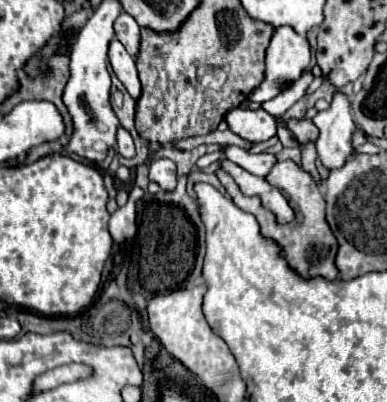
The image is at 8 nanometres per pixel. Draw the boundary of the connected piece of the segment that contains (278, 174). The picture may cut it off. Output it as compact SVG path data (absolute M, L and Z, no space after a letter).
M277 161L273 165L273 169L269 171L269 175L265 175L267 183L277 187L281 191L281 195L287 199L287 203L291 205L291 209L295 211L295 219L291 223L285 223L285 225L279 225L275 221L275 215L261 205L259 197L243 195L241 189L237 187L235 179L229 173L225 173L221 167L217 169L217 177L223 183L223 187L227 189L227 193L231 195L231 199L243 211L249 211L259 219L263 235L275 239L283 247L283 253L285 253L287 261L291 263L291 267L295 271L299 271L299 275L303 275L303 277L323 275L325 279L331 279L331 281L339 277L339 269L335 267L337 239L335 239L329 223L325 221L325 199L323 199L323 195L319 191L319 185L315 183L315 179L307 171L303 171L295 161Z

